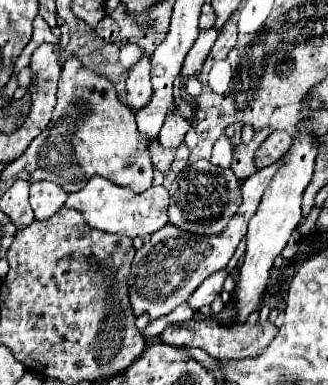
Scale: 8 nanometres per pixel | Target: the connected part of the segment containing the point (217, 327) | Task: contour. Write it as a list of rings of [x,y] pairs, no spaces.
[[[205,318],[205,320],[189,320],[183,324],[173,324],[167,326],[159,338],[161,342],[169,344],[169,346],[195,346],[205,350],[207,354],[219,358],[219,360],[241,360],[241,358],[253,358],[259,352],[263,352],[269,342],[275,338],[277,328],[271,322],[265,324],[255,324],[255,326],[247,326],[247,324],[237,324],[237,326],[221,326],[219,322]]]

